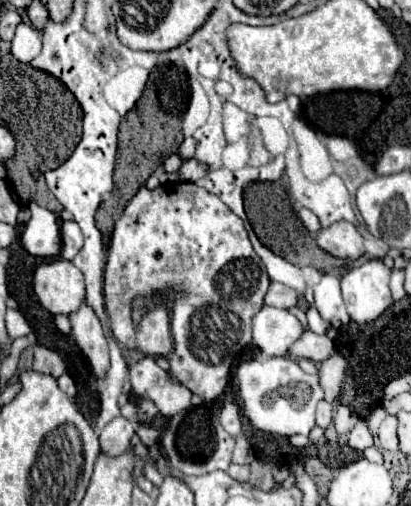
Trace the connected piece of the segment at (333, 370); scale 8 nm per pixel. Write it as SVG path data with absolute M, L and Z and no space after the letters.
M333 351L333 355L329 359L325 359L323 363L319 363L319 383L325 391L325 401L327 403L333 403L335 399L339 399L341 395L341 383L345 379L345 367L347 367L347 361L337 353Z

